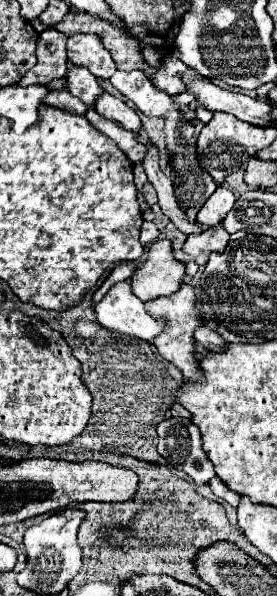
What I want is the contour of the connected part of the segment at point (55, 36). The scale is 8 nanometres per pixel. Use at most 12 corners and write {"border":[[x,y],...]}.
{"border":[[58,30],[38,36],[38,64],[20,78],[50,84],[68,70],[68,36]]}

